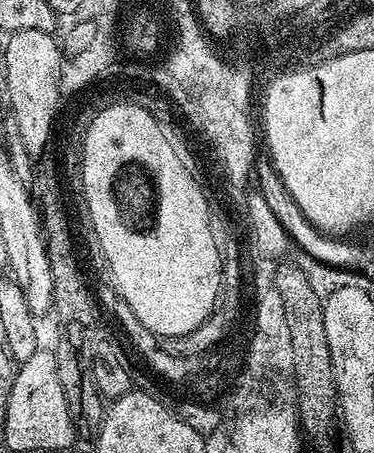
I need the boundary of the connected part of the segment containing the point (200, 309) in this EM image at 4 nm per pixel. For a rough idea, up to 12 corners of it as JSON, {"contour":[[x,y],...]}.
{"contour":[[114,101],[81,191],[136,320],[184,336],[218,305],[202,194],[161,124]]}

